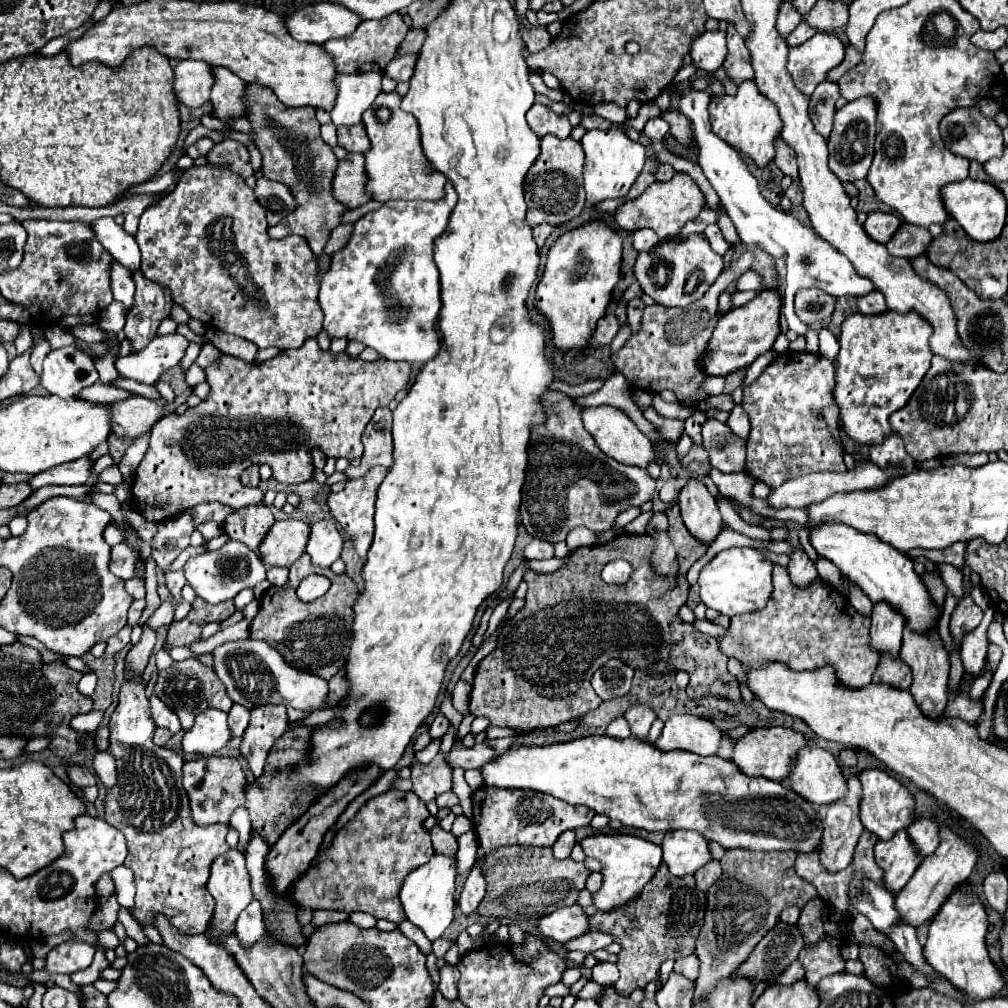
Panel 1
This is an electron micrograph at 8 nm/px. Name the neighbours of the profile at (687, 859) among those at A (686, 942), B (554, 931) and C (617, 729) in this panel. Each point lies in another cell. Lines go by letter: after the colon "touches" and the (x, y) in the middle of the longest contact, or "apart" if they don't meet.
A: touches (673, 874)
B: apart
C: apart

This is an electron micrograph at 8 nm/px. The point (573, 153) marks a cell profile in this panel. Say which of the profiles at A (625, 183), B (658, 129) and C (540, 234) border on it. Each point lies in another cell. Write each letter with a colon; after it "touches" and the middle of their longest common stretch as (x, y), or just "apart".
A: touches (582, 172)
B: apart
C: touches (544, 222)

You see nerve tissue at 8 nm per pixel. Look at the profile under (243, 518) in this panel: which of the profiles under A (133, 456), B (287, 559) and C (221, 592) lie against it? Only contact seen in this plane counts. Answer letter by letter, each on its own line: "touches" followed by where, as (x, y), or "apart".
A: apart
B: touches (265, 536)
C: touches (245, 544)

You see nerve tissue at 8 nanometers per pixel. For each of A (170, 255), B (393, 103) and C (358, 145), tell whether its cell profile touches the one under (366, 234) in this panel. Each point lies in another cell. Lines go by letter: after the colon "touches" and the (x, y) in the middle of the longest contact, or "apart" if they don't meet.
A: touches (319, 304)
B: touches (415, 199)
C: apart

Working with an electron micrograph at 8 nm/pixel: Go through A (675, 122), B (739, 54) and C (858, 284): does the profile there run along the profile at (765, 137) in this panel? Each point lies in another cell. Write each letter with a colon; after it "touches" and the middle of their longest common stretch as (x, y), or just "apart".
A: apart
B: touches (745, 80)
C: touches (716, 134)

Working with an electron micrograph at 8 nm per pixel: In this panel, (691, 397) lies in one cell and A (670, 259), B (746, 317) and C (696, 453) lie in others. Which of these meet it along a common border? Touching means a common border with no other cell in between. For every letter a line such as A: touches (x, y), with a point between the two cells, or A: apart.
A: touches (694, 300)
B: touches (706, 348)
C: apart

